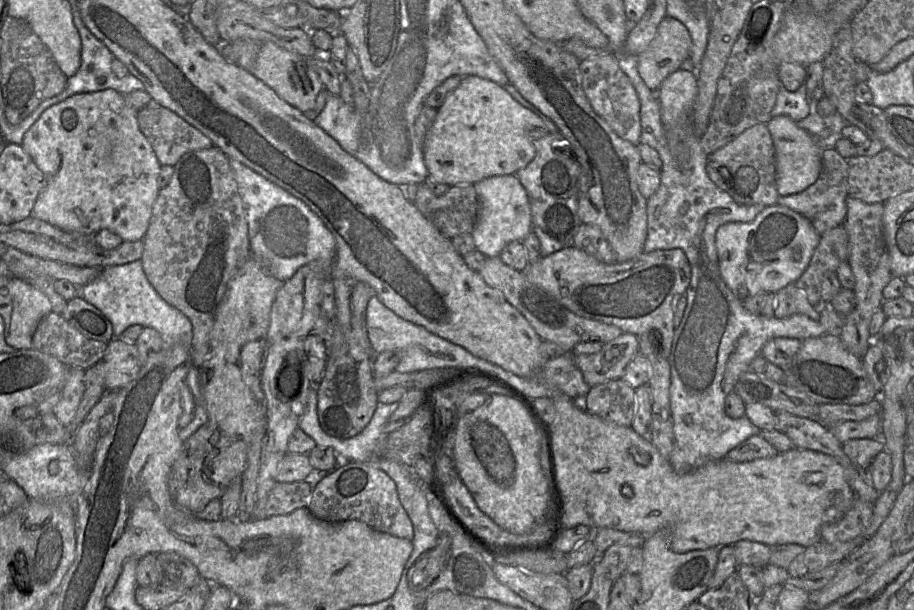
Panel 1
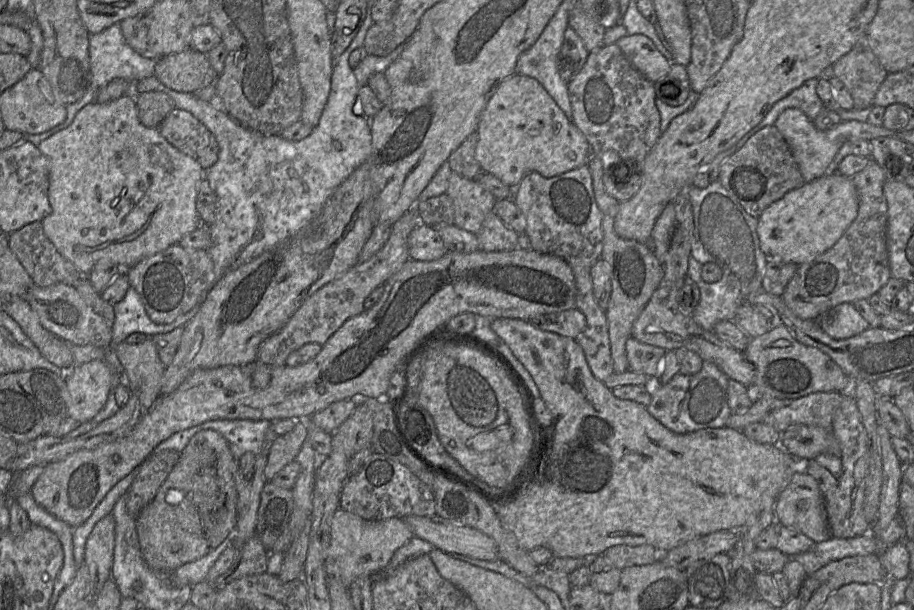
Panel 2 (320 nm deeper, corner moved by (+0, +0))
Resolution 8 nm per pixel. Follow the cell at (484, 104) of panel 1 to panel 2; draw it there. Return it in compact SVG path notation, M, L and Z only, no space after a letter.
M515 73L497 87L478 126L475 158L484 172L515 188L532 171L551 178L588 165L591 146L585 135L535 78Z

